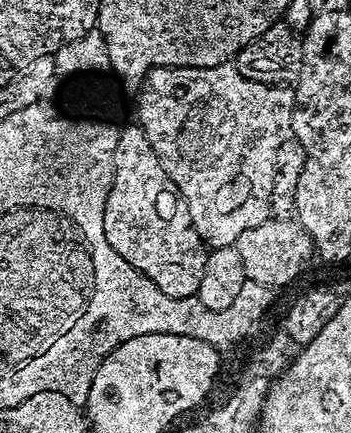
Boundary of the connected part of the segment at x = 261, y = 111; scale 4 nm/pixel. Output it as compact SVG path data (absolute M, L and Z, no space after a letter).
M236 64L192 69L186 65L156 65L141 80L137 93L136 124L143 127L159 167L167 171L178 197L191 215L193 230L210 250L236 246L243 231L270 220L271 171L275 151L293 127L293 89L288 84L255 83L239 75Z

